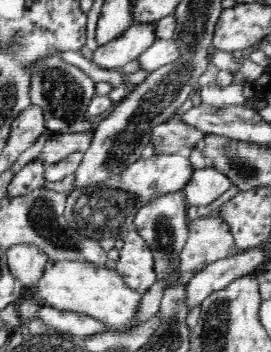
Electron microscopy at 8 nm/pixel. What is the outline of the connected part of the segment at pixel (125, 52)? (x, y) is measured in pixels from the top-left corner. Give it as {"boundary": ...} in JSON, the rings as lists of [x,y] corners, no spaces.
{"boundary":[[[135,23],[120,37],[98,46],[92,53],[92,61],[104,69],[122,68],[126,63],[138,59],[157,40],[154,27],[154,24]]]}

